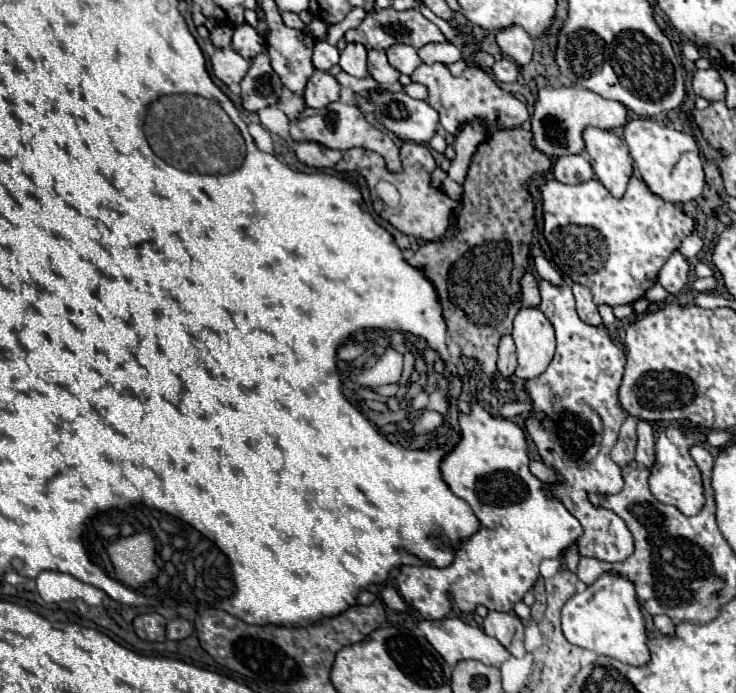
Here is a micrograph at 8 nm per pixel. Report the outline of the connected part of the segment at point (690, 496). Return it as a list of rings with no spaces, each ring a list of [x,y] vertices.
[[[668,427],[658,435],[656,447],[654,447],[656,459],[650,469],[650,477],[648,477],[650,491],[658,497],[658,501],[668,503],[668,505],[676,505],[686,515],[696,515],[704,505],[700,471],[688,453],[690,445],[704,443],[704,441],[706,439],[702,435],[682,435],[682,431],[678,427]]]

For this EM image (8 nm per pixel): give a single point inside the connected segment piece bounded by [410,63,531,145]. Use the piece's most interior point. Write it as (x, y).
(473, 95)

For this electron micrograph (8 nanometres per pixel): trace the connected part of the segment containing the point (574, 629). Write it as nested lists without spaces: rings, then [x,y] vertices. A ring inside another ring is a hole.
[[[604,573],[586,591],[576,593],[566,601],[562,607],[562,633],[572,645],[614,657],[628,665],[644,665],[650,659],[644,617],[636,601],[634,585],[614,573]]]

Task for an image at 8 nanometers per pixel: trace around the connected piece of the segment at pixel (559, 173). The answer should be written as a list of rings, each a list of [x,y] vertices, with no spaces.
[[[566,155],[566,157],[558,157],[554,167],[552,167],[554,177],[560,183],[582,183],[594,177],[590,163],[584,159],[584,155]]]

